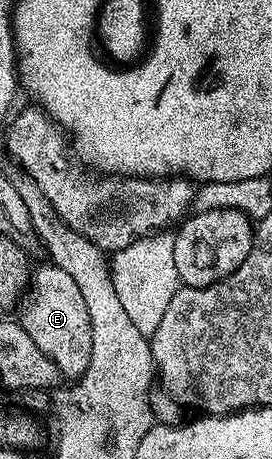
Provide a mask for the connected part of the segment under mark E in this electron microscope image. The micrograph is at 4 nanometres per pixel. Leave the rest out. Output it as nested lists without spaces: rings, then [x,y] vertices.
[[[45,264],[33,271],[30,285],[21,303],[20,321],[28,336],[36,340],[40,352],[56,364],[59,375],[66,380],[76,380],[88,368],[92,356],[92,320],[88,320],[88,308],[76,280],[64,272],[64,268]]]

